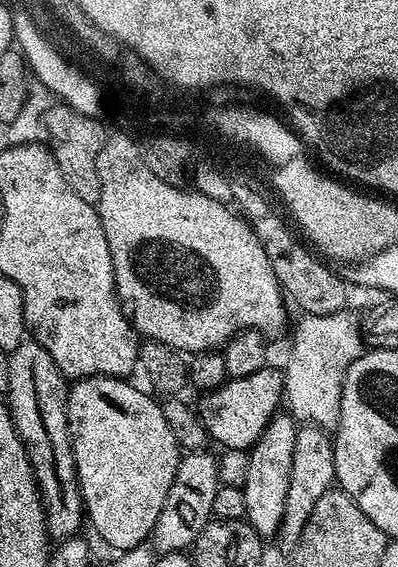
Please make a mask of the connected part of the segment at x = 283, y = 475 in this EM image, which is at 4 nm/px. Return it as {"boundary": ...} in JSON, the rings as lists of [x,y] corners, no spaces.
{"boundary":[[[289,414],[271,418],[261,439],[248,449],[249,465],[245,468],[245,520],[263,538],[276,537],[283,510],[287,506],[287,486],[291,486],[291,458],[295,458],[295,434],[298,421]]]}

